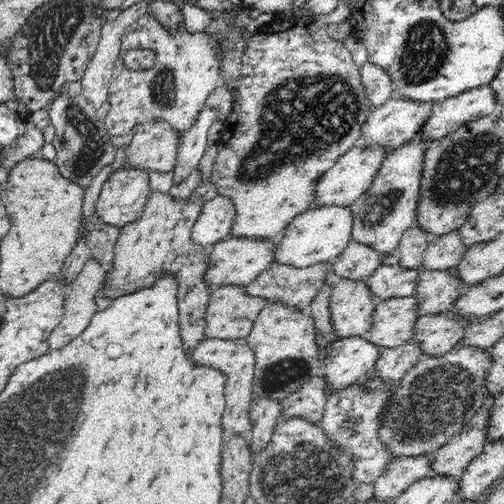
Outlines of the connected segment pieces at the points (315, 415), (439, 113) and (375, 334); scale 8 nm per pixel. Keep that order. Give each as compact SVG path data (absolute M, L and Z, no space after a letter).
M324 374L320 377L310 378L296 392L292 392L282 400L282 405L284 405L282 417L300 416L318 424L324 416L326 402L328 402L328 396L331 393L333 390L329 388Z
M490 85L471 88L436 102L428 122L418 135L434 142L452 134L468 122L494 115L494 110L499 105L502 107L502 104L498 104L498 97Z
M394 297L378 302L373 328L367 337L379 348L394 348L413 341L417 334L418 297Z

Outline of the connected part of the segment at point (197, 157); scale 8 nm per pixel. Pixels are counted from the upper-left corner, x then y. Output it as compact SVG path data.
M202 107L197 119L181 137L180 146L178 146L178 158L176 158L176 166L174 166L174 184L185 179L199 166L208 146L208 131L218 121L218 107Z

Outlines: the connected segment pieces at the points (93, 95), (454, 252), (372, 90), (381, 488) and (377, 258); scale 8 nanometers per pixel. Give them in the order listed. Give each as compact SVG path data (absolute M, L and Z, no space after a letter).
M145 4L130 6L115 21L101 26L101 37L96 52L92 55L85 73L80 79L80 94L90 101L95 113L102 108L104 102L108 101L108 86L115 62L119 57L121 36L133 22L146 13L148 13L148 8L145 7Z
M457 230L432 237L433 241L424 252L422 268L448 270L455 268L464 258L469 245L466 245Z
M368 62L360 67L360 73L362 73L362 83L368 91L368 99L372 100L372 104L379 107L388 99L397 96L392 75L388 74L386 69Z
M434 454L394 456L386 466L384 475L375 481L376 499L391 502L414 481L434 475Z
M352 240L333 260L333 271L348 279L366 280L382 266L385 254L372 245Z

